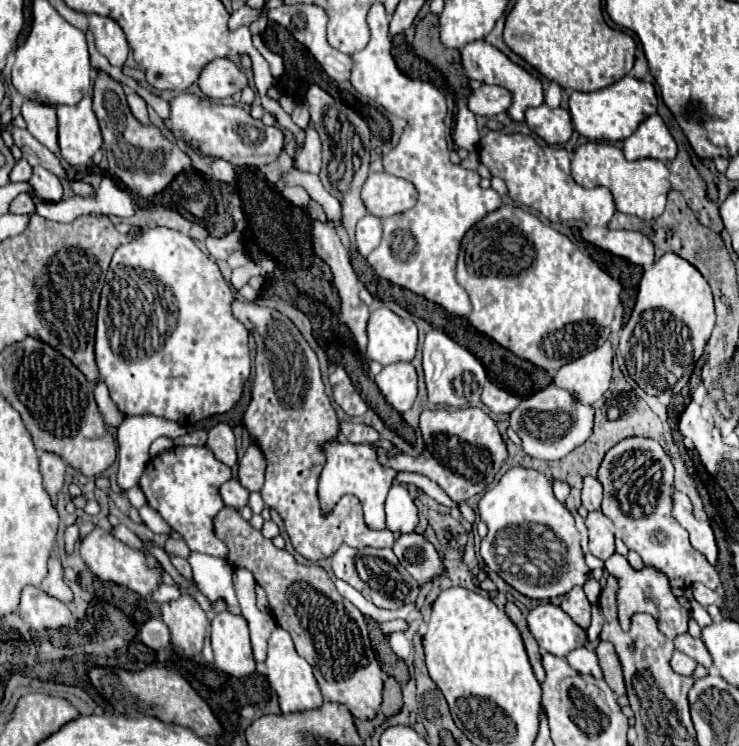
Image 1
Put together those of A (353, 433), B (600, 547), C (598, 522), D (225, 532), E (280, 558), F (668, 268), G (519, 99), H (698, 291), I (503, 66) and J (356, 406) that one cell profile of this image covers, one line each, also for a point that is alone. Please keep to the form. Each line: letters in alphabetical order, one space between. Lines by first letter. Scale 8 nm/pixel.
A
B C
D E
F H
G I
J

